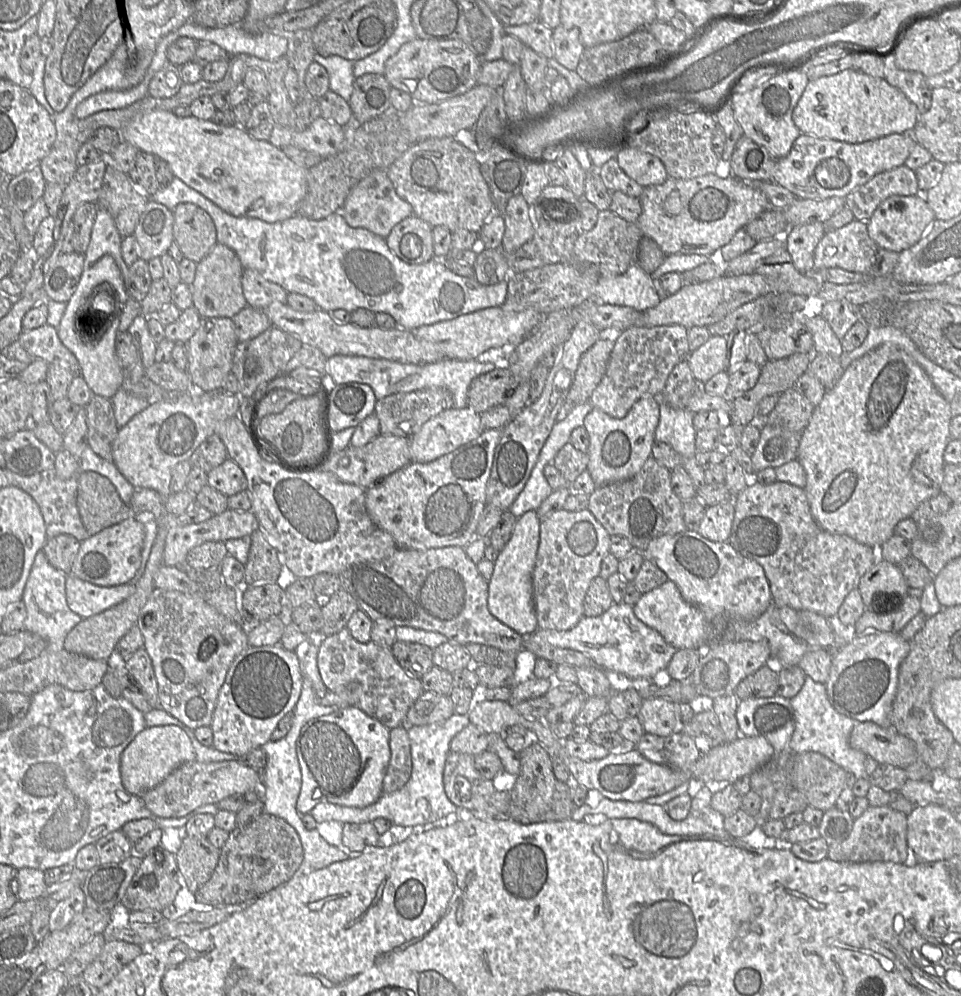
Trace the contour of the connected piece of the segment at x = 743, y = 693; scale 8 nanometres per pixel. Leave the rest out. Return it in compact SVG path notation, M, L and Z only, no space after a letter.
M763 666L744 678L736 687L734 694L739 701L747 698L770 698L776 696L778 688L778 670Z

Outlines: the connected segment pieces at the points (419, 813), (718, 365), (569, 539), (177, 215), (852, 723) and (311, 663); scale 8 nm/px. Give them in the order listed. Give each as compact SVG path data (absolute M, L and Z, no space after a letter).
M454 713L441 723L421 726L408 726L411 744L412 773L406 785L392 793L382 794L375 803L364 807L340 806L332 803L320 803L309 814L317 823L338 821L342 823L365 823L385 818L396 826L414 827L435 822L458 811L458 807L447 797L444 789L443 774L447 756L450 753L452 739L470 724L467 715Z
M711 335L703 345L690 352L687 361L694 377L706 382L718 372L725 370L726 356L726 337Z
M560 509L541 517L540 540L532 574L532 597L538 629L569 630L584 616L583 601L591 581L600 574L601 562L609 553L610 534L590 510Z
M191 203L179 204L172 212L174 242L184 258L198 264L217 244L214 222L207 212Z
M806 675L802 689L789 701L795 714L795 730L788 747L790 750L795 753L820 753L857 779L870 779L870 775L865 769L867 756L863 752L852 748L849 743L850 734L859 721L834 709L828 699L824 684L814 681L810 676Z
M313 632L308 635L308 639L302 642L293 650L300 662L303 678L308 679L319 699L323 698L327 692L327 687L322 681L317 665L317 653L322 641L326 638L323 632Z

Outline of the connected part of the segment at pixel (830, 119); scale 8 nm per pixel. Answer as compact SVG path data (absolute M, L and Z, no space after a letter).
M856 69L809 80L792 113L803 134L852 144L875 140L894 133L912 134L919 117L917 106L884 78Z

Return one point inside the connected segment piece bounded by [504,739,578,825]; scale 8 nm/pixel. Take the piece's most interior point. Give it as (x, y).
(538, 796)

